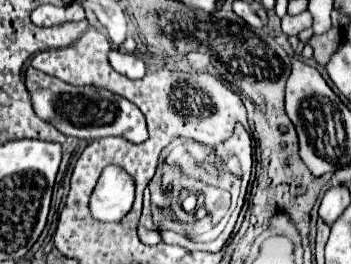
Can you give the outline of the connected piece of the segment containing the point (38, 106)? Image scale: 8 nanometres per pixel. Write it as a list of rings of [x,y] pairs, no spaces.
[[[27,67],[25,75],[27,75],[25,87],[31,95],[35,115],[41,117],[43,121],[49,121],[65,137],[77,137],[77,139],[93,141],[93,139],[99,139],[99,137],[119,135],[119,137],[125,137],[131,143],[147,141],[145,117],[139,111],[139,107],[133,105],[131,101],[127,101],[119,95],[113,95],[109,91],[95,89],[95,87],[67,85],[65,81],[51,77],[43,71],[37,71],[33,67]]]

